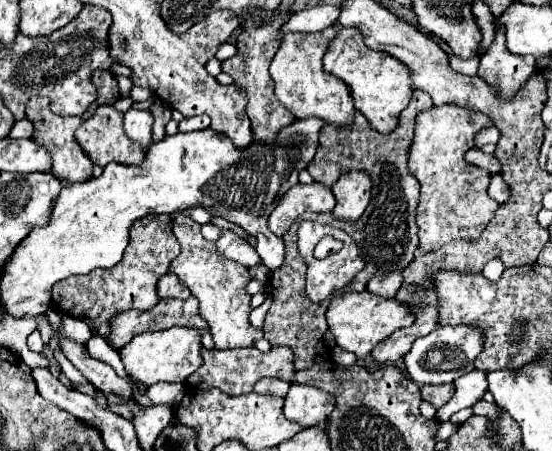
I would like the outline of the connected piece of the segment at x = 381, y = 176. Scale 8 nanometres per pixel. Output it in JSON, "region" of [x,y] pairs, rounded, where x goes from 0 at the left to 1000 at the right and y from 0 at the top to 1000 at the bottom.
{"region":[[[750,202],[743,233],[725,255],[725,282],[707,299],[692,299],[678,290],[652,246],[641,251],[641,268],[634,282],[612,286],[612,282],[591,277],[580,290],[580,322],[576,322],[572,348],[558,366],[558,379],[569,392],[569,401],[598,415],[620,379],[638,379],[638,375],[667,379],[678,401],[674,446],[645,494],[623,494],[620,486],[605,486],[601,477],[558,477],[558,472],[543,477],[540,486],[540,490],[562,486],[562,490],[616,503],[630,521],[638,521],[645,539],[659,548],[663,592],[652,601],[649,614],[638,619],[638,632],[645,636],[645,645],[659,645],[674,610],[703,605],[703,601],[732,601],[732,592],[739,592],[739,583],[750,574],[750,561],[757,552],[754,450],[761,432],[761,406],[739,379],[739,335],[750,308],[754,255],[779,237],[783,237],[783,220],[768,211],[768,202]]]}

